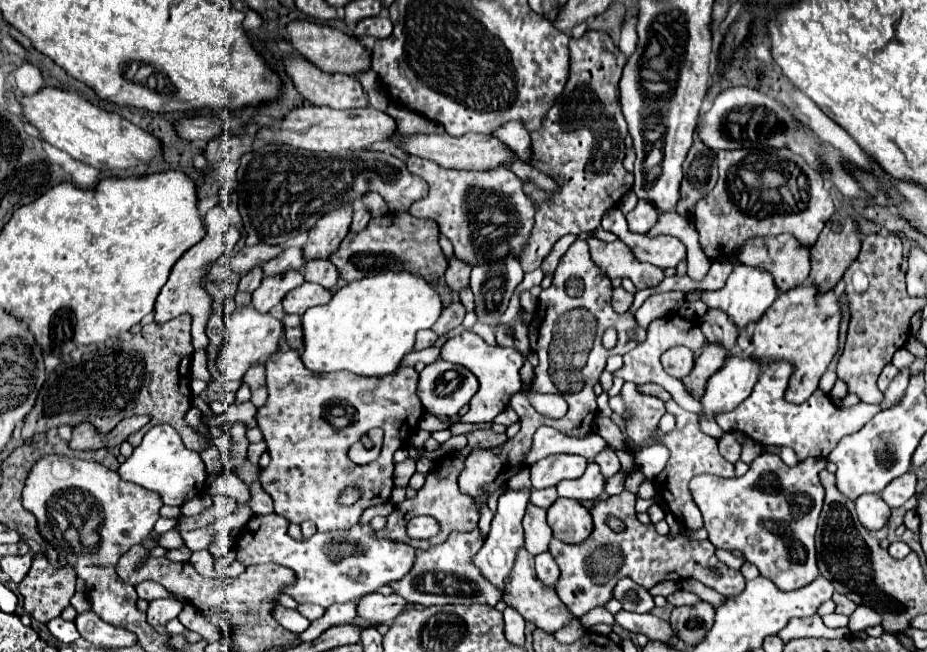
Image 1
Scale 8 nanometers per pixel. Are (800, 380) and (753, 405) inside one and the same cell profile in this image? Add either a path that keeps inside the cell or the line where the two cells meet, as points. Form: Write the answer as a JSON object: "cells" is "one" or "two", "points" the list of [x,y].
{"cells":"two","points":[[763,367],[778,362],[792,364],[792,375],[789,377],[784,398],[793,405],[800,405],[807,401],[818,388]]}

